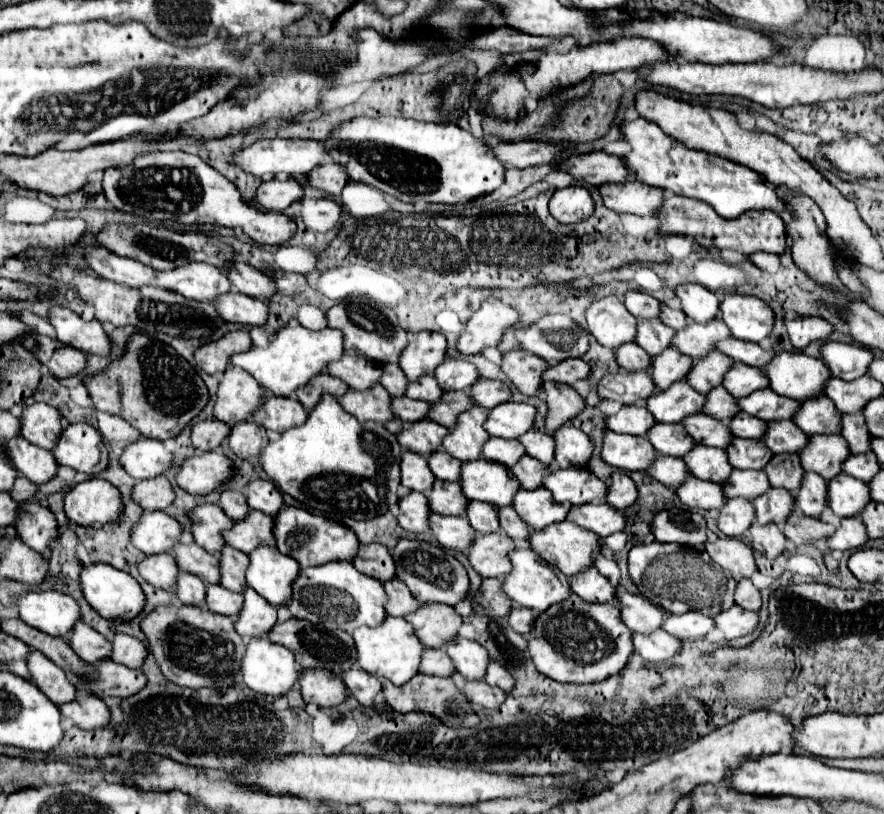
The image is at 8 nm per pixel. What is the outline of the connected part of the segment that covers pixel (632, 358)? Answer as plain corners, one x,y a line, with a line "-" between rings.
624,342
616,348
616,362
624,370
648,368
648,360
650,356
636,342

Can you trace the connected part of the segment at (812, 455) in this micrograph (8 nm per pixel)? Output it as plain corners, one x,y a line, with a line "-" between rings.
814,434
808,438
808,444
798,452
802,468
808,472
820,474
824,480
840,474
840,460
848,456
848,446
836,434

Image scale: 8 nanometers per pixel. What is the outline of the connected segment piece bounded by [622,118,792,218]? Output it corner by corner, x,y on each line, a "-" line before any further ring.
644,118
624,122
622,132
624,140
628,140
632,146
630,154
624,156
626,164
638,180
644,180
650,186
708,202
722,218
738,218
748,210
772,210
784,218
792,216
792,210
776,194
776,190
750,168
744,168
730,160
720,160
720,156
708,156
706,152
686,148
686,144
674,140
672,136
656,128
654,122

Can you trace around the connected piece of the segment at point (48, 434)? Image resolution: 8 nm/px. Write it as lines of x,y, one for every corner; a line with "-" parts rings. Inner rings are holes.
34,402
32,406
22,408
18,420
22,438
46,450
52,450
56,446
56,436
60,436
62,432
60,412
56,408

